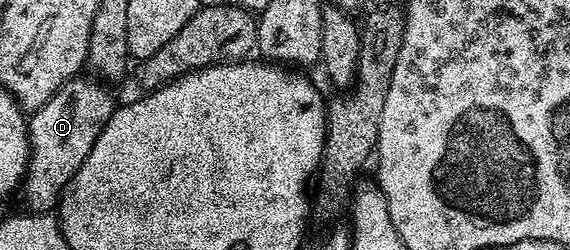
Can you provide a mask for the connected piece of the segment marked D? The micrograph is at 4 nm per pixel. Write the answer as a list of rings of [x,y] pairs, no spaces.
[[[81,79],[68,80],[42,108],[28,117],[29,170],[25,173],[23,193],[34,213],[52,213],[60,204],[67,182],[75,178],[75,170],[83,166],[83,158],[91,154],[95,138],[99,138],[103,126],[113,113],[115,101],[104,88],[106,85],[96,79]]]

